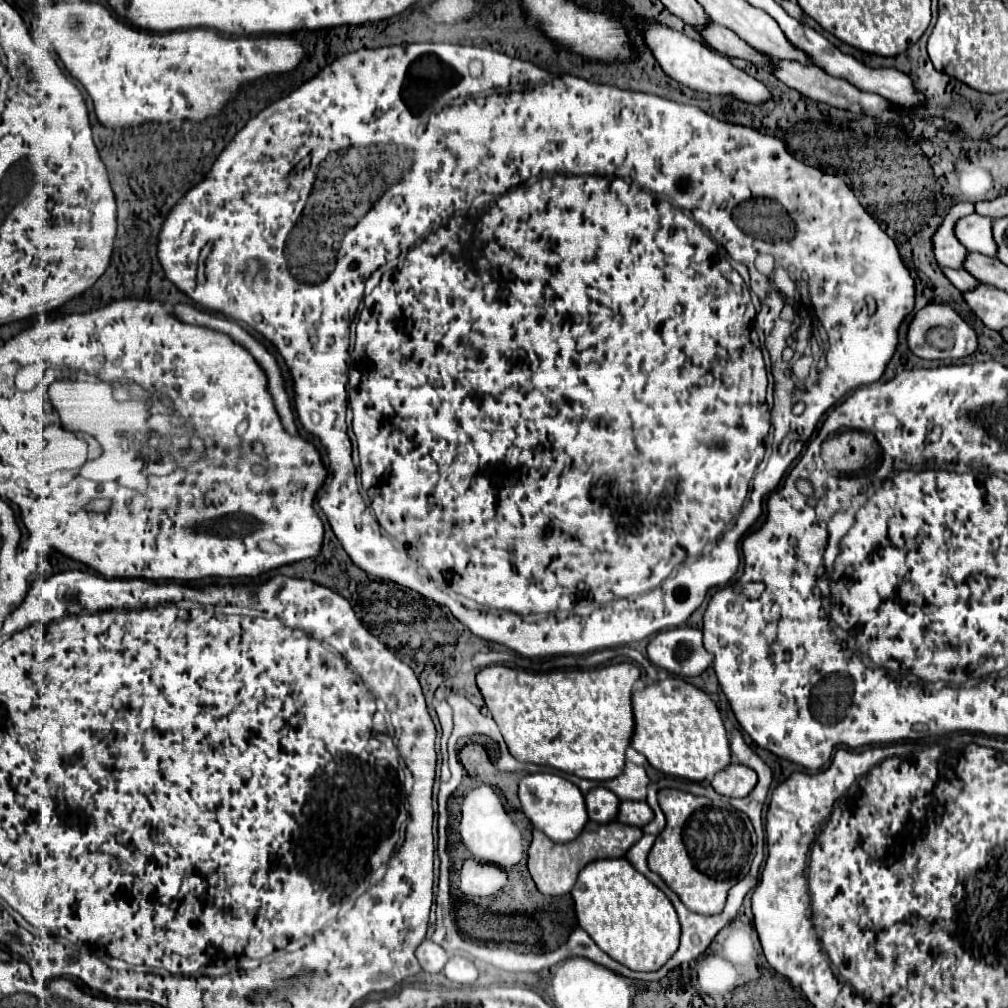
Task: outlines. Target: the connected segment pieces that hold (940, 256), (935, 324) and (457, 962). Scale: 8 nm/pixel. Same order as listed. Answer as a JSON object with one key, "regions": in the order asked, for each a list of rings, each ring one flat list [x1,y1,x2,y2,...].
{"regions":[[[956,203,954,207,948,209,946,217,938,225,938,229,932,235,932,249,934,249,934,259,942,267,952,267,958,269,962,267,966,259,966,249,954,235,954,225,960,217,974,213,972,203]],[[926,305,908,325,908,349,920,359,962,359,976,351,974,329,948,305]],[[454,955,448,959,444,967,444,975,456,985,472,985,478,979,478,969,470,959]]]}

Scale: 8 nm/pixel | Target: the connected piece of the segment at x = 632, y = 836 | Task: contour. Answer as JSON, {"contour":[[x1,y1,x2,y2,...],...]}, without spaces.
{"contour":[[588,821,582,829,582,833,570,841,570,843,554,843,550,841,542,831,534,829,534,839,528,847,528,867,530,875,538,887,540,893,544,895,568,895,576,883,576,877,584,865,588,865,594,859,604,859,604,857,624,857,626,851,642,837,642,829,630,827,618,821,610,823,594,823]]}

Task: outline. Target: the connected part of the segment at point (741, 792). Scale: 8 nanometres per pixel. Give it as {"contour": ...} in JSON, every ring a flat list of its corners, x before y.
{"contour":[[730,763,712,781,714,791,726,797,746,797,754,789,754,785,756,773,750,767,738,763]]}

